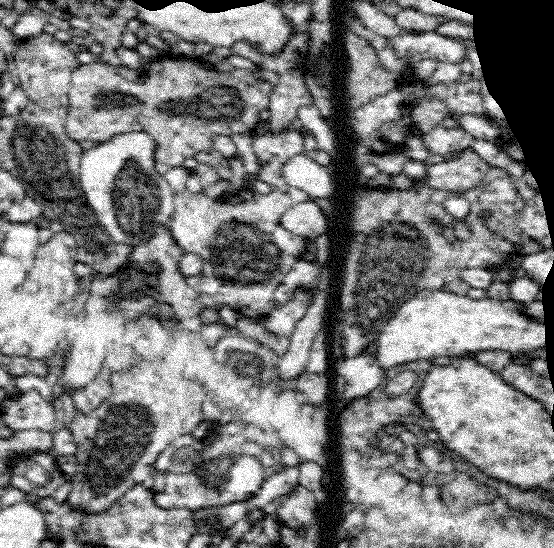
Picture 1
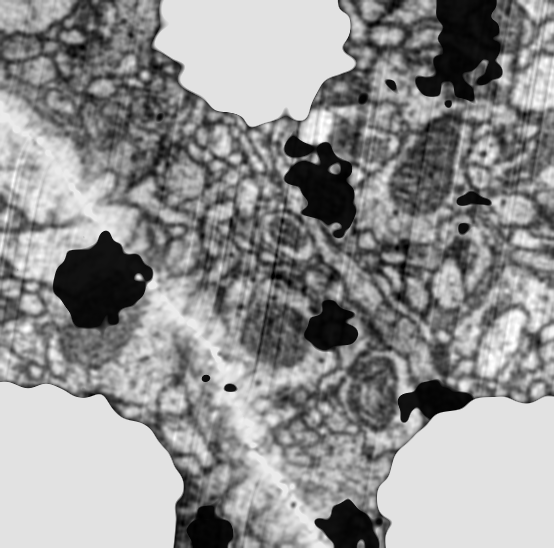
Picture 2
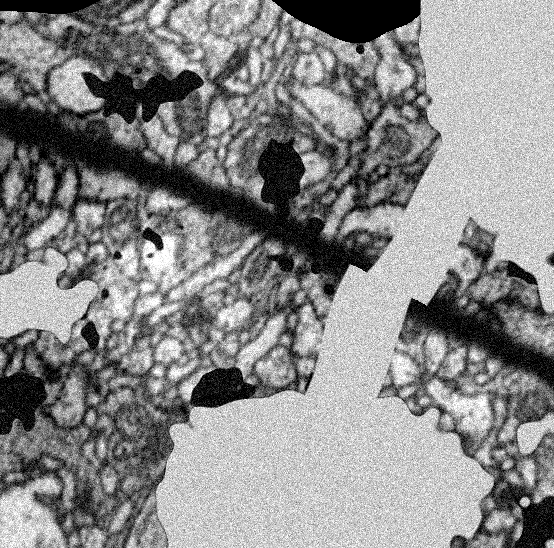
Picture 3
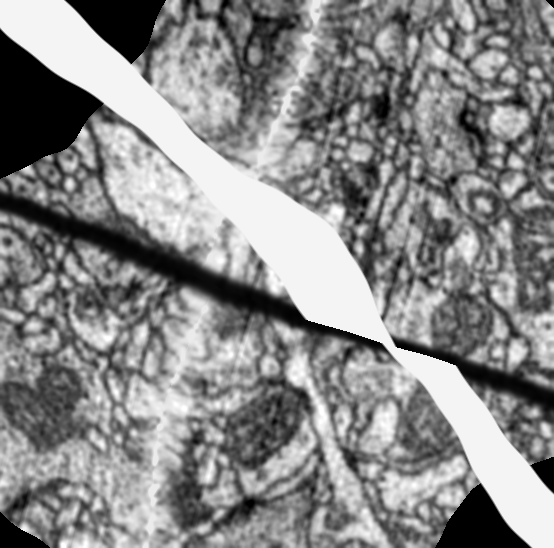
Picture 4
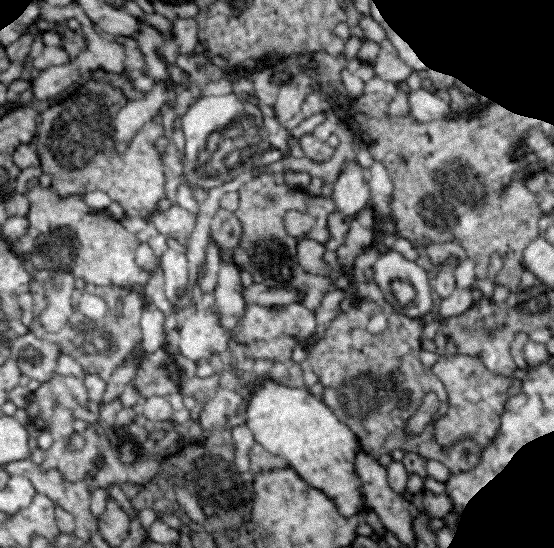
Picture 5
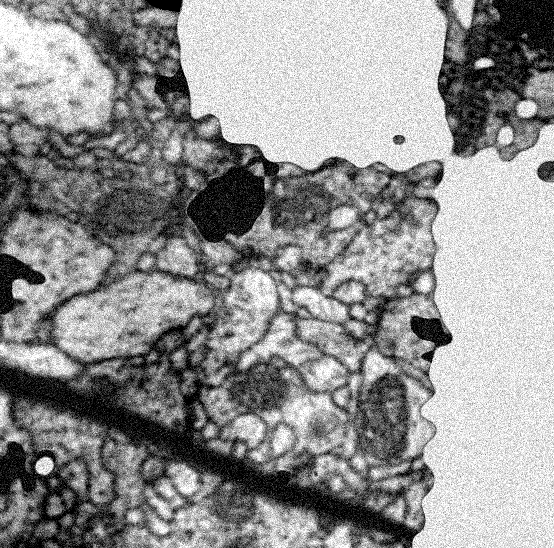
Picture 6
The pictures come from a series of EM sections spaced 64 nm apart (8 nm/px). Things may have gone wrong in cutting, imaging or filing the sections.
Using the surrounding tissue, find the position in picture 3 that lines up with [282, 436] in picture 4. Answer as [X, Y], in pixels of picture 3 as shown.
[362, 241]

